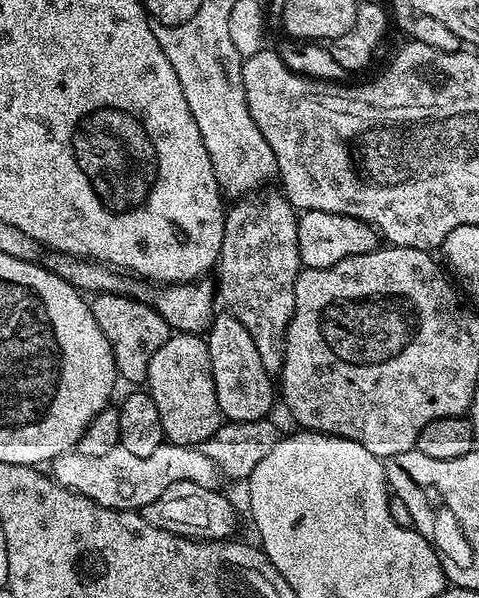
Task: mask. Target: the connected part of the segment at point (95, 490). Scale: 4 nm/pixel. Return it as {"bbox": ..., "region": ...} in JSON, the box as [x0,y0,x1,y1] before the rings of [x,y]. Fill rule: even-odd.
{"bbox":[51,444,222,511],"region":[[[163,444],[151,452],[151,456],[134,456],[117,446],[104,456],[83,456],[76,452],[60,454],[51,463],[53,481],[76,494],[89,498],[95,504],[112,510],[144,511],[151,500],[159,500],[167,488],[176,482],[199,484],[199,488],[218,489],[222,485],[221,473],[203,456],[199,448]]]}

